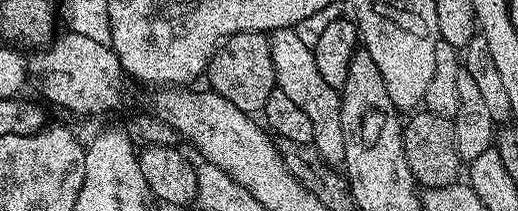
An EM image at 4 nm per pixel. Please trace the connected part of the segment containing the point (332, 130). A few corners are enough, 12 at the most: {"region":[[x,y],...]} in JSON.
{"region":[[291,27],[271,32],[276,86],[306,113],[325,163],[344,162],[340,93]]}

